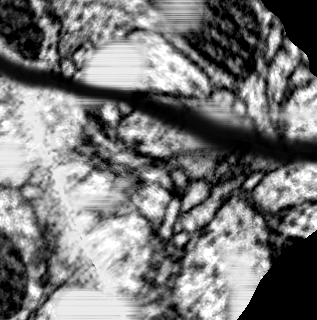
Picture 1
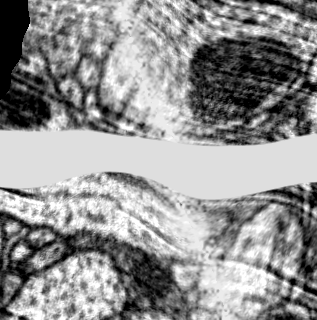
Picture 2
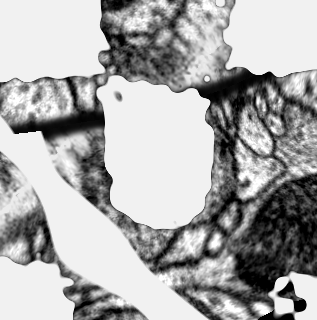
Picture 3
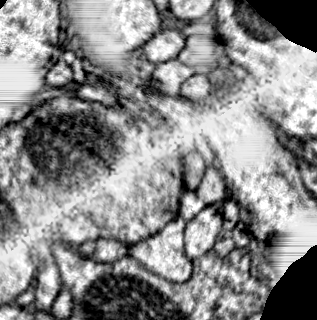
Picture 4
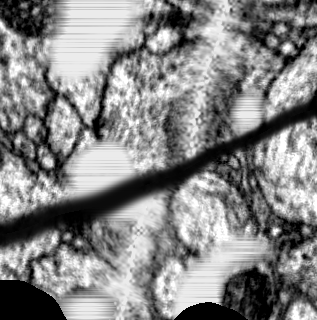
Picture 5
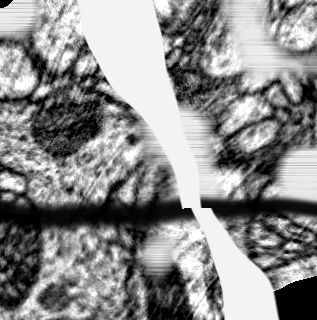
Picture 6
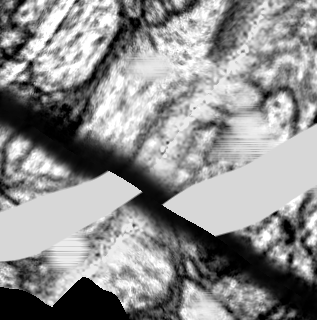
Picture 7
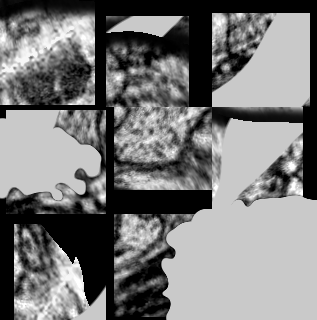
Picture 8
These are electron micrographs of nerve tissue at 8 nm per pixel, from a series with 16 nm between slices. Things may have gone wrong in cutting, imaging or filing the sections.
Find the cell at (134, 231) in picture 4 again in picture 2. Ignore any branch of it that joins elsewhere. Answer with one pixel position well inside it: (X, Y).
(207, 68)

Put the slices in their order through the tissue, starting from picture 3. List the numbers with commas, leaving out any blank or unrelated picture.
3, 1, 8, 6, 4, 5, 7, 2

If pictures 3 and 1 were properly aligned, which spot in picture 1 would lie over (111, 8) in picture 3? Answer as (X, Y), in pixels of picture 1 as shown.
(20, 259)

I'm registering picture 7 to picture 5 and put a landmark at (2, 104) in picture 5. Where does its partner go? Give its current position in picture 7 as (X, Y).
(280, 26)

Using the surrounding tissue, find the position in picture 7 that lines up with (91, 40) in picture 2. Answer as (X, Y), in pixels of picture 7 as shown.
(270, 64)

